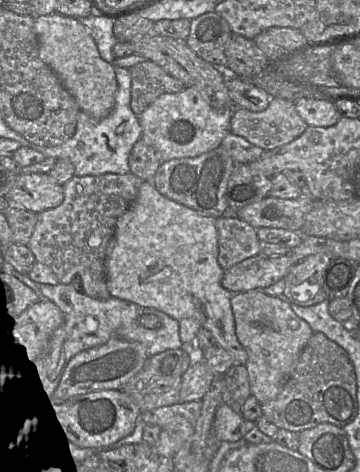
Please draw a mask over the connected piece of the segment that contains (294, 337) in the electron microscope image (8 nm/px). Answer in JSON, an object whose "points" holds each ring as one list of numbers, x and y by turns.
{"points":[[262,289,232,293,231,308,237,338,248,355,244,365,251,394,260,404,273,400,314,332,306,321,297,316,288,301,265,294]]}

